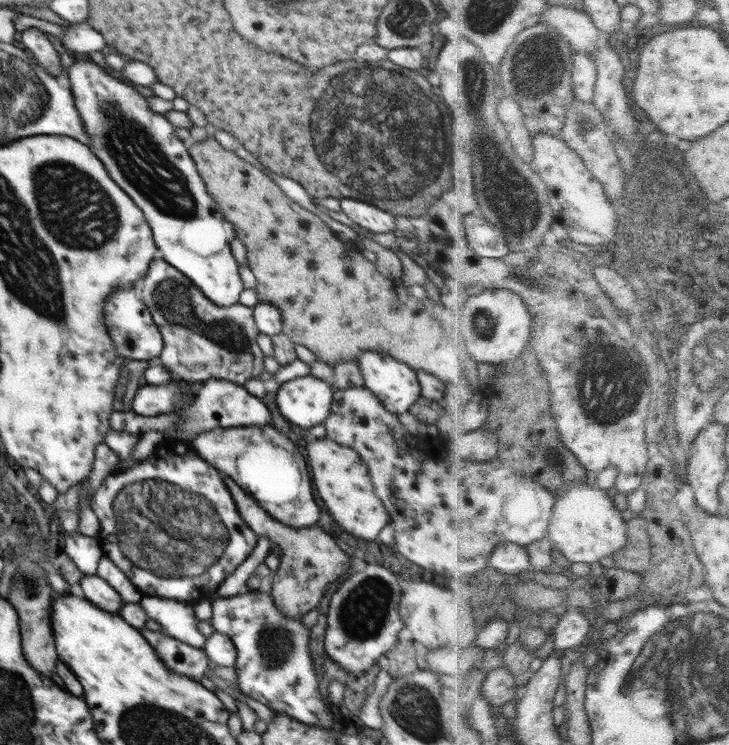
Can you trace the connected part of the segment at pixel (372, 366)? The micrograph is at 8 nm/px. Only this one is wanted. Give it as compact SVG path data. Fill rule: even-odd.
M366 350L360 353L355 361L363 376L363 386L378 397L388 412L396 416L401 415L409 411L416 400L422 396L417 371L393 356L382 354L378 350Z

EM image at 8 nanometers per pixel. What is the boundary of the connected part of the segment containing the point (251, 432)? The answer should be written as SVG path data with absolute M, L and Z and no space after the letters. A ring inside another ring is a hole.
M270 426L216 427L199 434L191 445L200 458L234 479L272 518L289 527L312 527L320 518L312 496L308 466L296 446Z

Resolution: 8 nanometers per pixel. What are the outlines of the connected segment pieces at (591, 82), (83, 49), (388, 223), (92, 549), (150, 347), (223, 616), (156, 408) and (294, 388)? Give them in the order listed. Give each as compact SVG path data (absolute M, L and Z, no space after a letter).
M575 51L574 61L573 82L577 98L584 102L595 102L596 87L599 82L597 60L584 51Z
M88 21L68 23L70 25L63 27L66 35L64 38L60 38L68 51L88 54L101 51L106 46L105 38L97 30L94 30Z
M352 198L340 199L340 205L342 212L366 231L380 234L395 230L396 217L388 211Z
M65 533L64 550L84 575L94 575L100 559L105 556L97 537L78 533Z
M134 287L119 288L105 300L104 322L120 357L132 361L157 361L163 349L163 338L154 324L148 307L138 299Z
M269 588L258 591L249 591L238 596L218 598L212 600L212 618L210 624L218 634L228 636L237 651L236 674L239 690L267 705L272 711L290 715L301 723L330 728L342 727L342 714L335 705L325 702L318 689L318 674L315 670L312 657L310 657L308 645L310 643L311 630L307 629L302 620L284 617L272 599Z
M170 381L167 385L142 385L135 392L132 412L142 417L170 414L181 398L181 382Z
M301 376L280 384L276 395L277 408L286 420L300 428L318 426L328 418L334 388L312 376Z

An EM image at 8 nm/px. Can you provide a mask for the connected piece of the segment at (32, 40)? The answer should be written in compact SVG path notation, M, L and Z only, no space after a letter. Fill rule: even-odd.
M30 27L19 34L18 40L24 44L25 50L36 64L39 64L48 74L60 78L64 69L63 61L50 42L50 36L37 27Z

